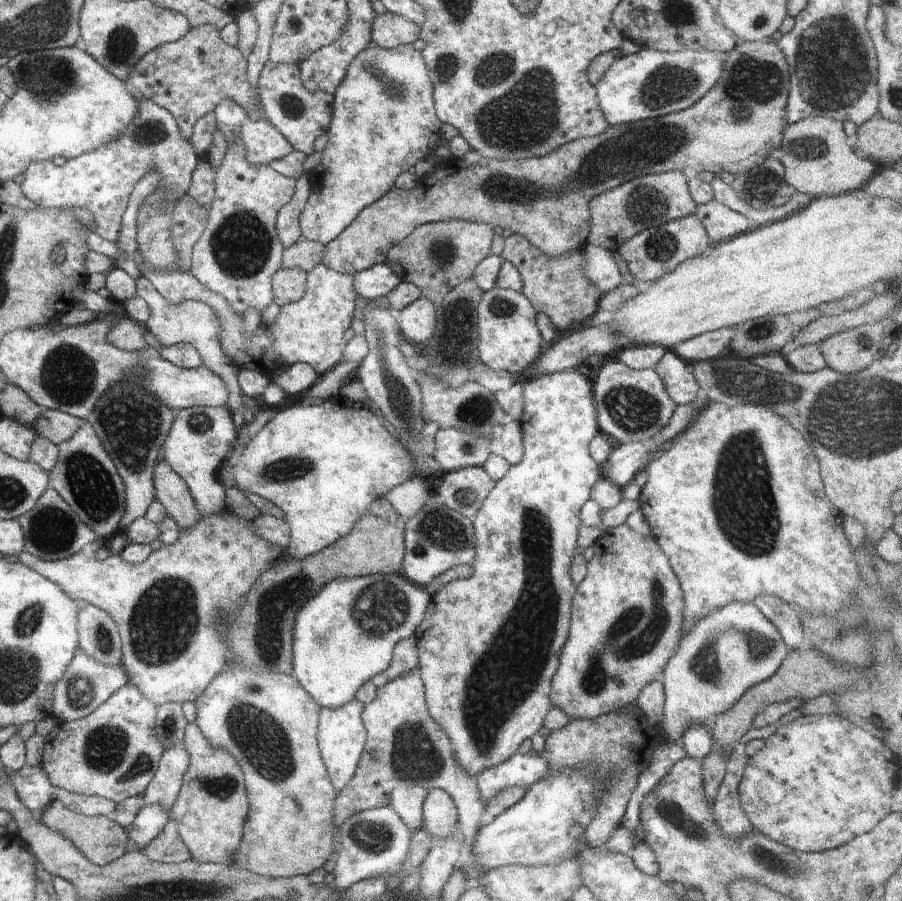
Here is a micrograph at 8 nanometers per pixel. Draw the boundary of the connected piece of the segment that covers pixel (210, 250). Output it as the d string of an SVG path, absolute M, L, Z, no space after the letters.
M235 139L232 143L228 142L227 151L216 169L215 176L215 197L211 204L211 211L209 212L209 221L207 222L206 228L202 233L202 236L195 242L192 254L191 254L191 267L189 270L190 274L193 274L204 286L207 286L212 292L219 294L228 301L228 304L241 315L248 308L256 309L262 312L265 308L274 302L273 299L273 288L272 288L272 277L274 273L279 269L283 268L283 252L284 248L276 232L276 217L280 212L280 209L290 202L292 195L294 194L295 187L297 186L297 180L282 176L278 171L275 171L268 165L252 166L248 164L244 154L243 142L240 139Z

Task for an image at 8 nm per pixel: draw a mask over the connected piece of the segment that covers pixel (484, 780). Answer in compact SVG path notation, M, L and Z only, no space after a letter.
M543 752L528 755L516 753L503 763L484 769L474 778L486 804L489 798L502 789L520 785L529 787L539 781L548 772L547 766Z

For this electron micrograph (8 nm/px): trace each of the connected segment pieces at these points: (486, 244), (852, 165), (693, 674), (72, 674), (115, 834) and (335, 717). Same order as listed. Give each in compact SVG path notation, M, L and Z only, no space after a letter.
M452 219L436 221L417 226L402 242L396 243L386 253L386 266L389 266L398 278L416 285L422 297L426 297L435 306L439 305L445 296L465 280L472 279L476 267L490 254L492 240L496 237L493 227L486 223Z
M808 117L795 123L789 123L783 130L783 136L788 136L788 148L779 148L771 156L778 158L784 166L784 180L790 187L799 193L812 195L814 198L831 197L864 188L878 167L868 157L846 143L847 136L844 133L843 122L834 119Z
M734 601L699 618L691 629L681 636L677 650L669 658L667 666L658 677L665 690L660 729L664 731L666 738L678 740L694 723L712 725L715 716L731 709L745 690L753 684L768 680L780 668L789 650L789 646L781 639L776 626L754 606L753 602Z
M80 649L74 653L74 658L63 672L63 678L55 686L51 712L61 721L75 721L84 718L92 714L92 711L95 711L116 690L128 682L127 674L121 662L106 666L96 662Z
M48 803L43 808L40 819L50 830L67 838L80 852L95 865L104 866L116 859L119 859L128 849L131 848L129 833L119 824L111 821L108 816L90 816L82 813L75 813L68 810L68 807L59 803Z
M356 698L339 707L321 707L319 712L317 743L329 779L338 792L352 780L364 750L367 732L362 722L362 712L364 705Z

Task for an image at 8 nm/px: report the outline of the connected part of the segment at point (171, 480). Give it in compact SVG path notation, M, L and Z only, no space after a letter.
M158 459L153 471L155 498L162 503L180 530L194 526L202 515L196 508L188 485L164 459Z

